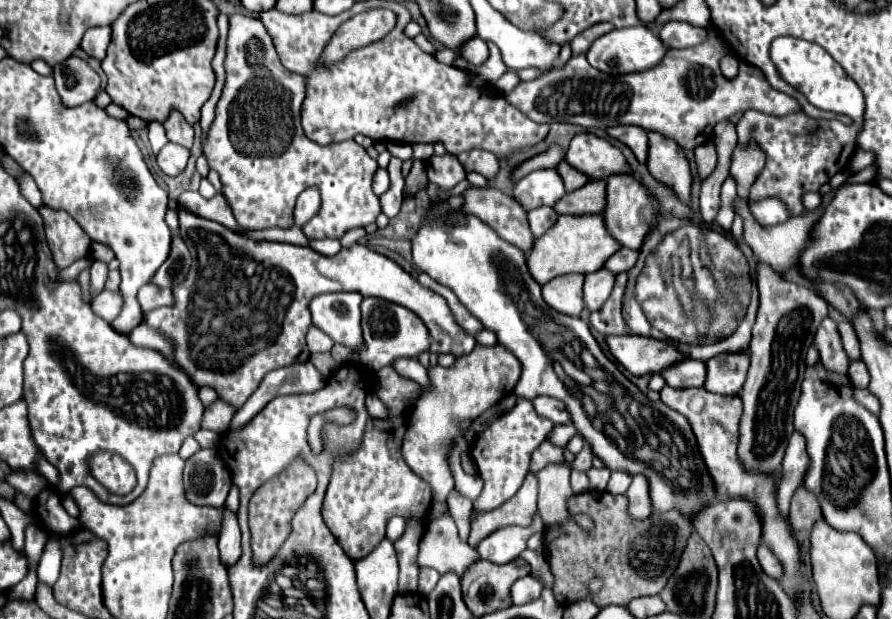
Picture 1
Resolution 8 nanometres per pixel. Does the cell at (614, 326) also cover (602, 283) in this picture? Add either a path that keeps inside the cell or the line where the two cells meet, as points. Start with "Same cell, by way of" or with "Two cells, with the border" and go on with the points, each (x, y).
Two cells, with the border (591, 312), (600, 309), (603, 306), (603, 303), (605, 303), (605, 301), (607, 301), (607, 299), (611, 296), (615, 284), (615, 274)

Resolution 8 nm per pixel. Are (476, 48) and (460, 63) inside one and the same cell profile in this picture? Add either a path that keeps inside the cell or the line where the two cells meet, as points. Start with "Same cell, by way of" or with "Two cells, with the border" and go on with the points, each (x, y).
Two cells, with the border (461, 54), (467, 61), (473, 62), (474, 65), (482, 65), (490, 57), (490, 49), (488, 47), (487, 42)

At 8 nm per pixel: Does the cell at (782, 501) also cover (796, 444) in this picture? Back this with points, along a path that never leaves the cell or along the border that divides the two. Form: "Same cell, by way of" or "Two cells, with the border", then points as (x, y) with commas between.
Same cell, by way of (796, 473)

